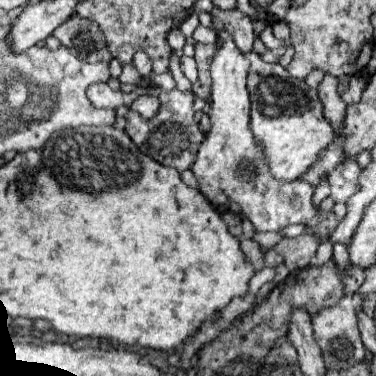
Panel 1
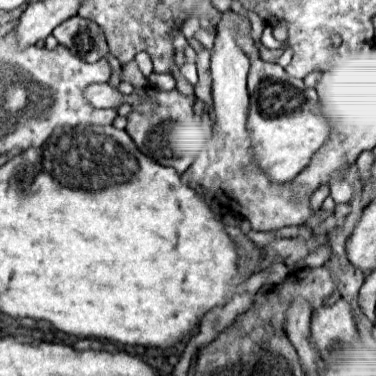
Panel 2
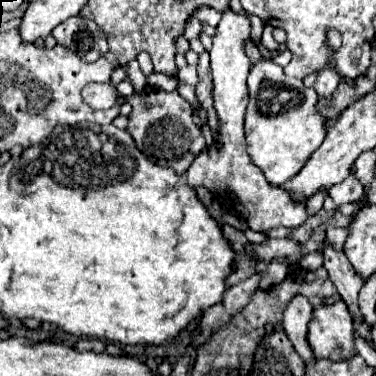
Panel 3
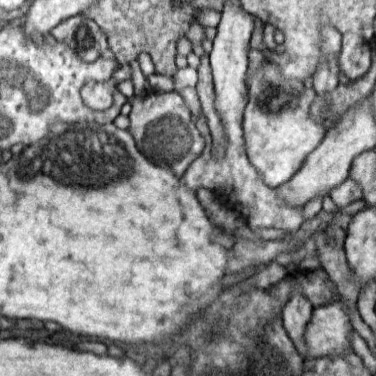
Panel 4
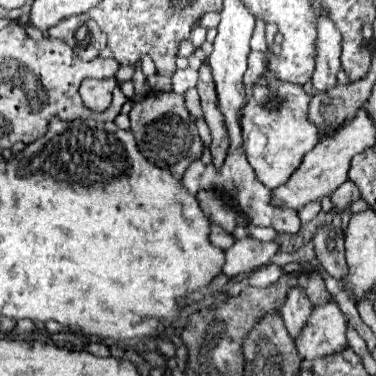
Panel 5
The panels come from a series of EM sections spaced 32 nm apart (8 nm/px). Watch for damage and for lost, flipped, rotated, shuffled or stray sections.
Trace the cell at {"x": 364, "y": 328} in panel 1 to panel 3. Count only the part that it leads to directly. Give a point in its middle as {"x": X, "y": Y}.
{"x": 349, "y": 283}

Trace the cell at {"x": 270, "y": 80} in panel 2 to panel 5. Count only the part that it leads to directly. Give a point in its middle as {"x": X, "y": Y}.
{"x": 277, "y": 131}

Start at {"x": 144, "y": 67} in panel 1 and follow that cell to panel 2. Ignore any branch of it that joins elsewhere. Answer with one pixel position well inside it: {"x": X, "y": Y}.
{"x": 143, "y": 59}

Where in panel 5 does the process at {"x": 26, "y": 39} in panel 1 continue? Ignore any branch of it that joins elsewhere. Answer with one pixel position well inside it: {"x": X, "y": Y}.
{"x": 73, "y": 0}

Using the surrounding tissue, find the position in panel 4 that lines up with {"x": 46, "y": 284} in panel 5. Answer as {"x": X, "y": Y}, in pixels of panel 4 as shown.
{"x": 46, "y": 284}

